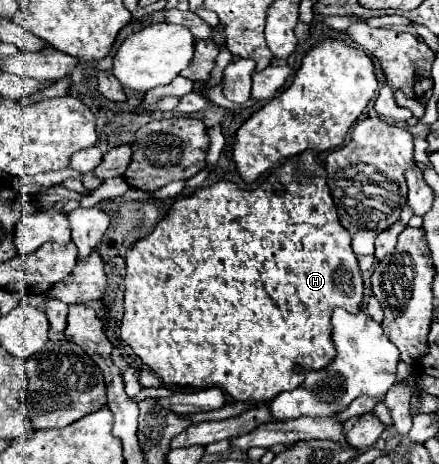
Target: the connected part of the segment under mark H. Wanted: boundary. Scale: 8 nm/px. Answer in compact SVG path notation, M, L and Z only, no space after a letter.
M311 150L301 152L299 156L287 158L285 166L279 166L271 172L269 180L255 190L243 190L235 182L221 180L209 188L199 188L191 196L177 198L165 218L161 218L155 230L137 240L125 256L127 274L125 274L125 316L121 322L121 340L127 342L133 352L147 364L155 374L163 378L165 384L193 386L193 388L221 388L231 394L237 402L265 404L275 398L279 392L293 390L303 382L303 376L293 370L295 364L305 366L307 370L319 370L327 366L335 356L335 346L331 342L331 312L341 306L347 312L359 312L363 300L363 280L357 258L351 250L351 234L341 226L331 192L327 188L327 170L317 162Z

